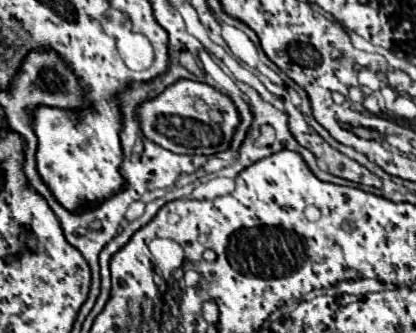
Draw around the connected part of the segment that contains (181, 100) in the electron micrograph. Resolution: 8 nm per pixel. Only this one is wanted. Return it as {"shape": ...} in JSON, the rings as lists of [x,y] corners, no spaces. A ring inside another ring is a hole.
{"shape":[[[181,79],[175,85],[167,87],[159,97],[145,101],[139,107],[139,121],[145,137],[153,143],[187,155],[217,155],[227,151],[235,129],[239,127],[239,111],[231,97],[223,95],[215,87],[199,81]]]}

